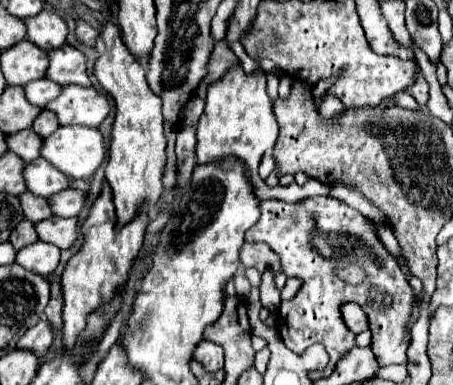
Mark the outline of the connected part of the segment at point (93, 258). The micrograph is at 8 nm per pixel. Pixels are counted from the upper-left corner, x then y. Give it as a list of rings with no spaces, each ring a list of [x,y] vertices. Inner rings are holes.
[[[104,185],[100,197],[94,201],[90,215],[86,223],[82,225],[84,243],[80,251],[68,261],[64,273],[62,273],[62,297],[64,297],[64,309],[62,309],[62,321],[64,321],[64,337],[62,345],[66,349],[76,347],[76,337],[84,331],[84,325],[88,323],[88,317],[104,305],[104,301],[112,301],[116,297],[116,285],[124,281],[124,273],[132,269],[132,261],[138,257],[138,251],[142,247],[144,229],[148,225],[146,217],[148,207],[144,205],[144,211],[138,213],[134,221],[124,225],[120,231],[116,231],[116,215],[114,215],[114,203],[112,203],[112,191],[108,185]]]

